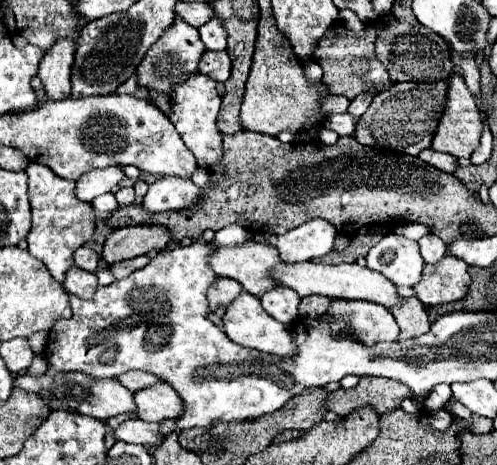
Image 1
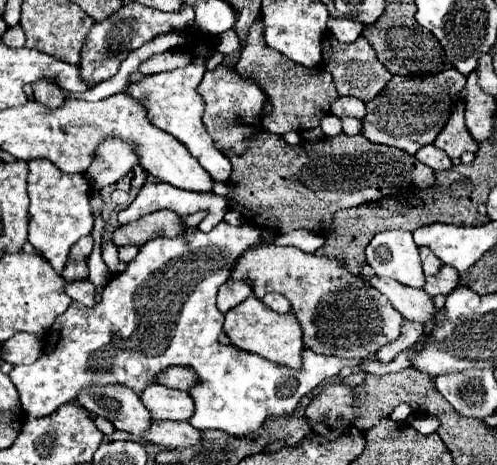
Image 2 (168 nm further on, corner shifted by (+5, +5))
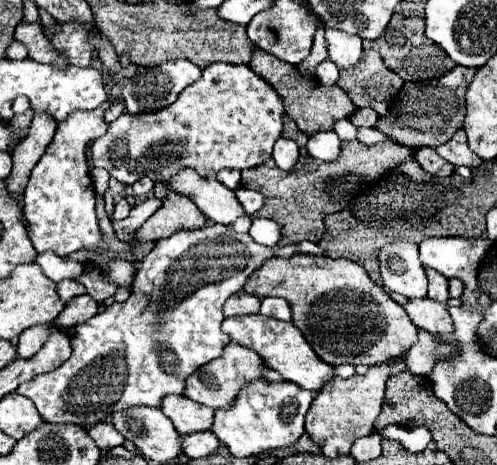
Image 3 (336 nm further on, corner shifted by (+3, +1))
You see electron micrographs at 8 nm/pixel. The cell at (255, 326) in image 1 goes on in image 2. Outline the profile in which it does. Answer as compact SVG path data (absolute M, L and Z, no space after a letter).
M250 295L246 301L242 301L240 305L236 305L234 309L230 309L226 313L226 321L224 321L224 333L230 337L232 345L250 353L258 353L262 357L266 357L268 361L274 363L282 363L288 367L298 369L302 365L302 329L298 325L298 319L294 317L294 313L274 313L270 309L266 309L266 305L262 305L260 299L256 299L254 295Z

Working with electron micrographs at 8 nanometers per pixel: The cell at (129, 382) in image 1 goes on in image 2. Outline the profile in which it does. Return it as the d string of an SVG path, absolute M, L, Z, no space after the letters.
M170 367L154 379L154 383L162 383L166 387L174 387L174 389L182 389L182 391L190 389L194 385L194 381L196 381L196 377L194 377L192 369L186 369L186 367Z

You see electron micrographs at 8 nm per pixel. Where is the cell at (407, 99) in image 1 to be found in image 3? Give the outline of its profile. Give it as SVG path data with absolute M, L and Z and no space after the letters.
M458 65L450 73L438 79L426 83L404 83L402 91L398 93L396 111L392 111L388 117L380 117L376 129L396 139L396 143L406 145L410 149L420 149L420 147L436 149L438 145L450 141L452 135L462 127L466 115L464 95L476 71L478 69L468 69Z

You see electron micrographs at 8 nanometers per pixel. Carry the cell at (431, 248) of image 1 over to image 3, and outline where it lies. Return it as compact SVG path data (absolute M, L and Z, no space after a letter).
M426 269L426 275L428 275L428 297L432 301L446 305L450 299L448 297L448 279L434 269Z

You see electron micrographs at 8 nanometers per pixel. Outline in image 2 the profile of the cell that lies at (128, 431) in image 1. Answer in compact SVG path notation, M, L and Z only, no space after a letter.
M188 421L152 423L150 429L146 431L146 437L144 437L144 441L154 443L154 445L162 445L166 449L196 445L200 439L202 439L202 435Z

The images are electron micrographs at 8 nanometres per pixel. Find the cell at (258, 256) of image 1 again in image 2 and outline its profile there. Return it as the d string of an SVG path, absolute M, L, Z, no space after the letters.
M260 243L254 249L246 249L246 253L236 259L230 275L248 283L258 299L270 291L282 293L292 303L294 315L304 331L304 345L308 345L314 353L370 357L382 345L400 335L404 317L382 293L352 275L334 259L316 257L296 247Z

